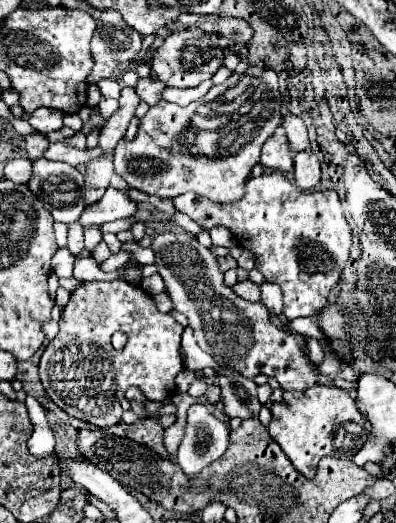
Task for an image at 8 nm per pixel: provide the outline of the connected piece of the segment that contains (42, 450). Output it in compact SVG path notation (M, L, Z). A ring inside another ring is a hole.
M32 395L26 397L26 407L28 407L30 419L34 423L34 433L32 433L30 441L28 441L28 449L36 457L48 457L48 455L54 453L56 439L54 439L54 431L50 429L48 419L46 419L46 411L36 401L36 397L32 397Z

